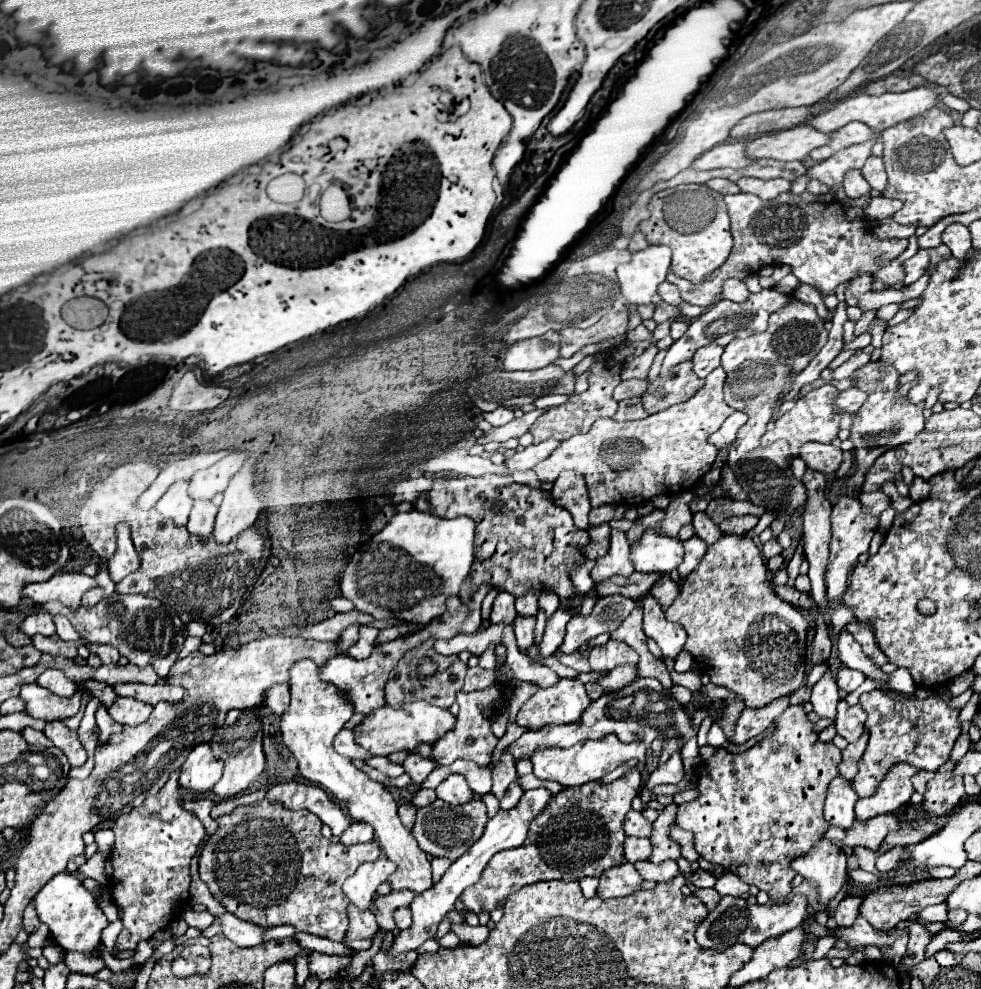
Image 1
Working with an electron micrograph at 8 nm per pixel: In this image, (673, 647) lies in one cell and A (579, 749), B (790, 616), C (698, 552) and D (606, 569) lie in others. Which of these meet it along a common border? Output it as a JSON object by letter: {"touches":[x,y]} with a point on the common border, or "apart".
{"A":"apart","B":{"touches":[680,625]},"C":"apart","D":"apart"}

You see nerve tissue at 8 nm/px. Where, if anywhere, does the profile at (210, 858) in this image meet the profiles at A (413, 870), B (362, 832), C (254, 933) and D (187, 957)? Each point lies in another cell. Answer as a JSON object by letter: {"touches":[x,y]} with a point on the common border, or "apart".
{"A":{"touches":[378,845]},"B":{"touches":[355,844]},"C":{"touches":[247,920]},"D":"apart"}

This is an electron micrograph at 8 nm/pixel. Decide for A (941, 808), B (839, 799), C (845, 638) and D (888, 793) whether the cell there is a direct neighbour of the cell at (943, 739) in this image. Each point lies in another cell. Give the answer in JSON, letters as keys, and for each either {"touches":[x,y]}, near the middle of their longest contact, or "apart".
{"A":{"touches":[941,765]},"B":{"touches":[854,790]},"C":{"touches":[893,697]},"D":{"touches":[887,772]}}

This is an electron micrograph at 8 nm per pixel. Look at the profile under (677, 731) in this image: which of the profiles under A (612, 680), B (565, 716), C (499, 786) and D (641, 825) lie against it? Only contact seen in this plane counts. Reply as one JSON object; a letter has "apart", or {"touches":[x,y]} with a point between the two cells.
{"A":{"touches":[620,688]},"B":{"touches":[563,723]},"C":{"touches":[511,754]},"D":"apart"}

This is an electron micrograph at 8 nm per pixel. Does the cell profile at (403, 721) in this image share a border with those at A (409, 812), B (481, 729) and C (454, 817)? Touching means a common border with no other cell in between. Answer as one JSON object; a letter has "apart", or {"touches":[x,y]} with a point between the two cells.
{"A":"apart","B":{"touches":[446,732]},"C":"apart"}

